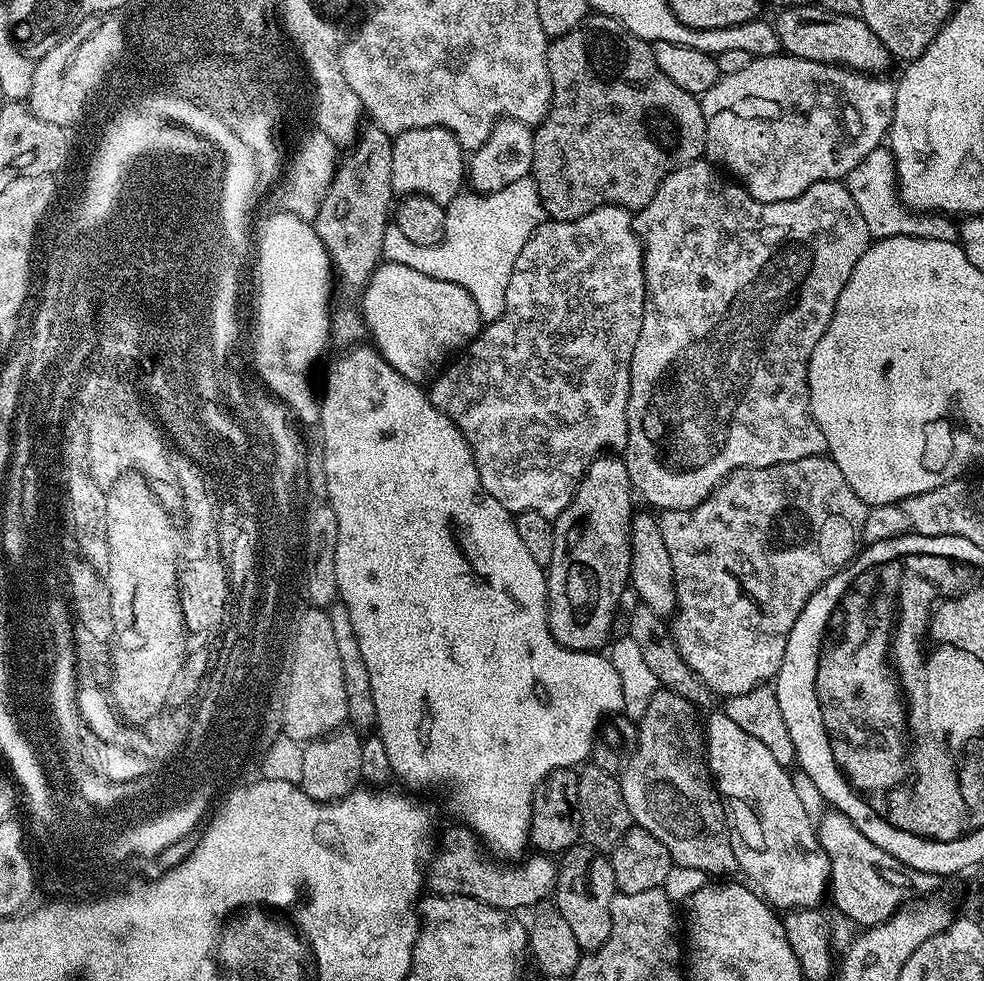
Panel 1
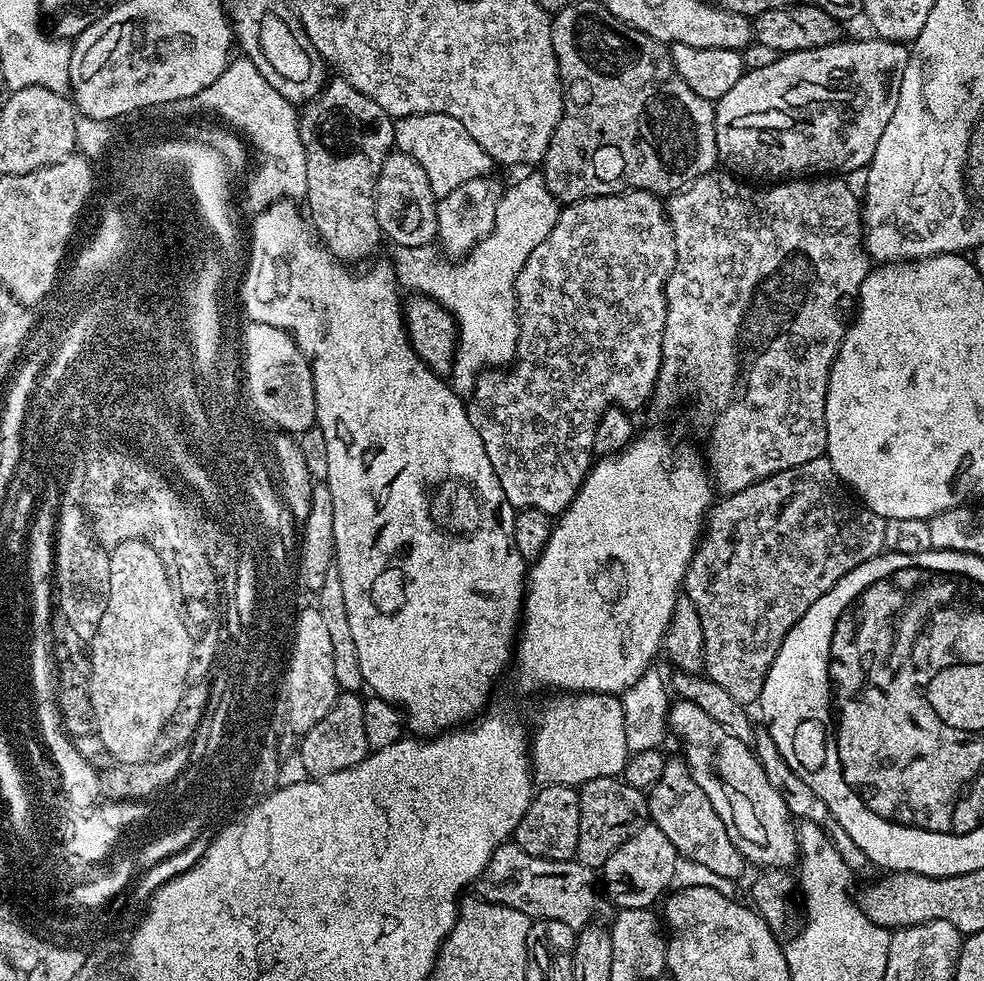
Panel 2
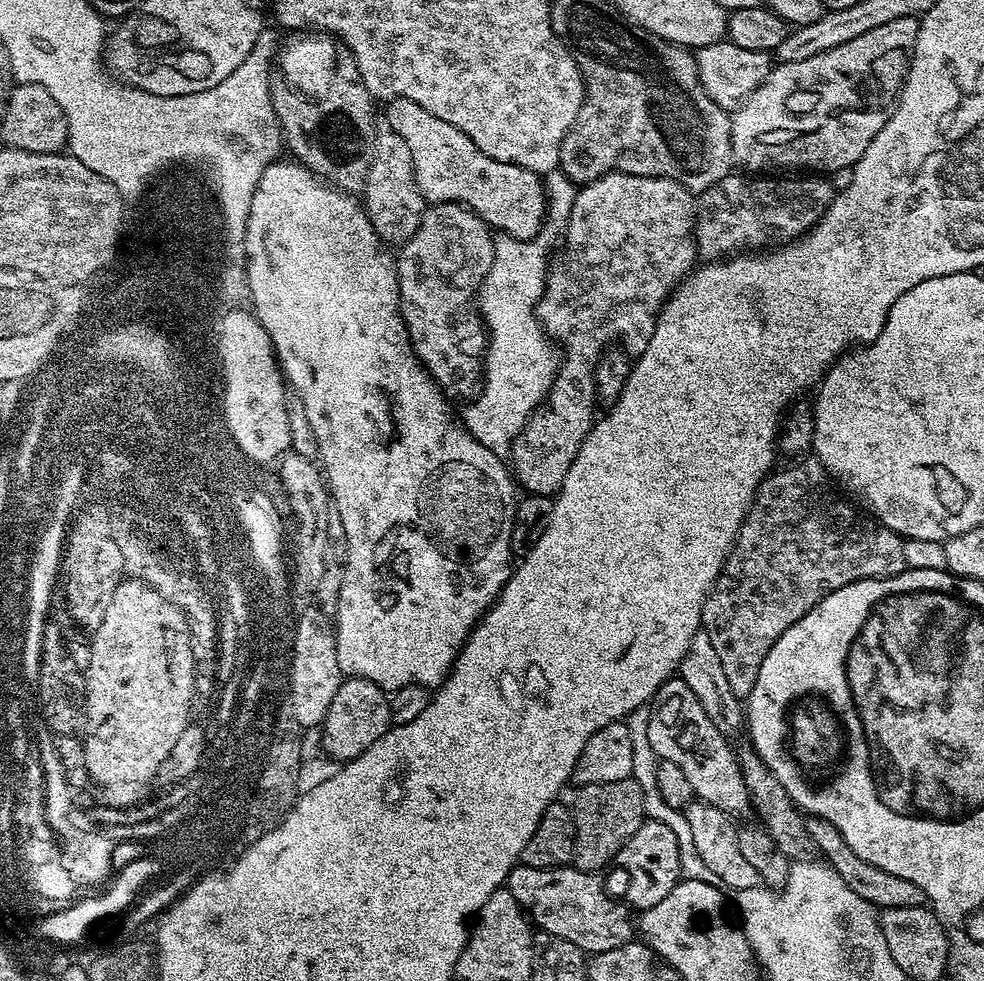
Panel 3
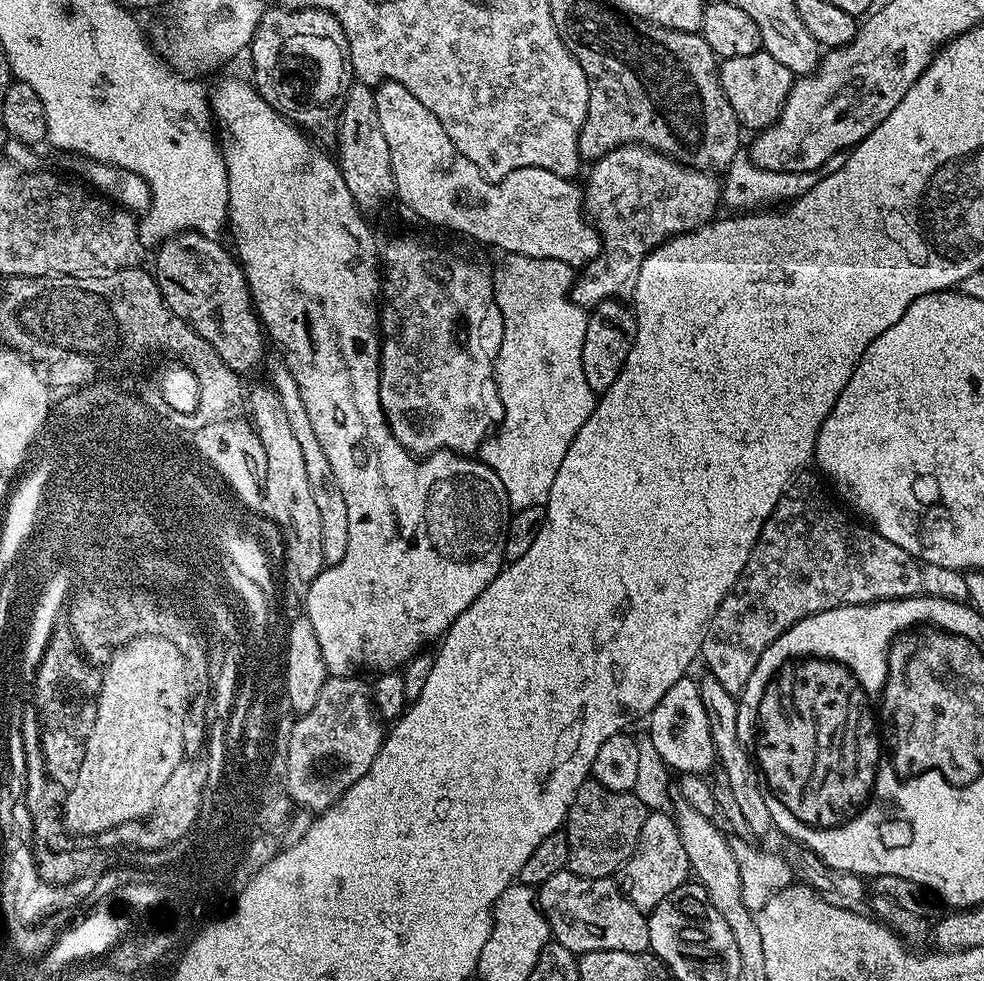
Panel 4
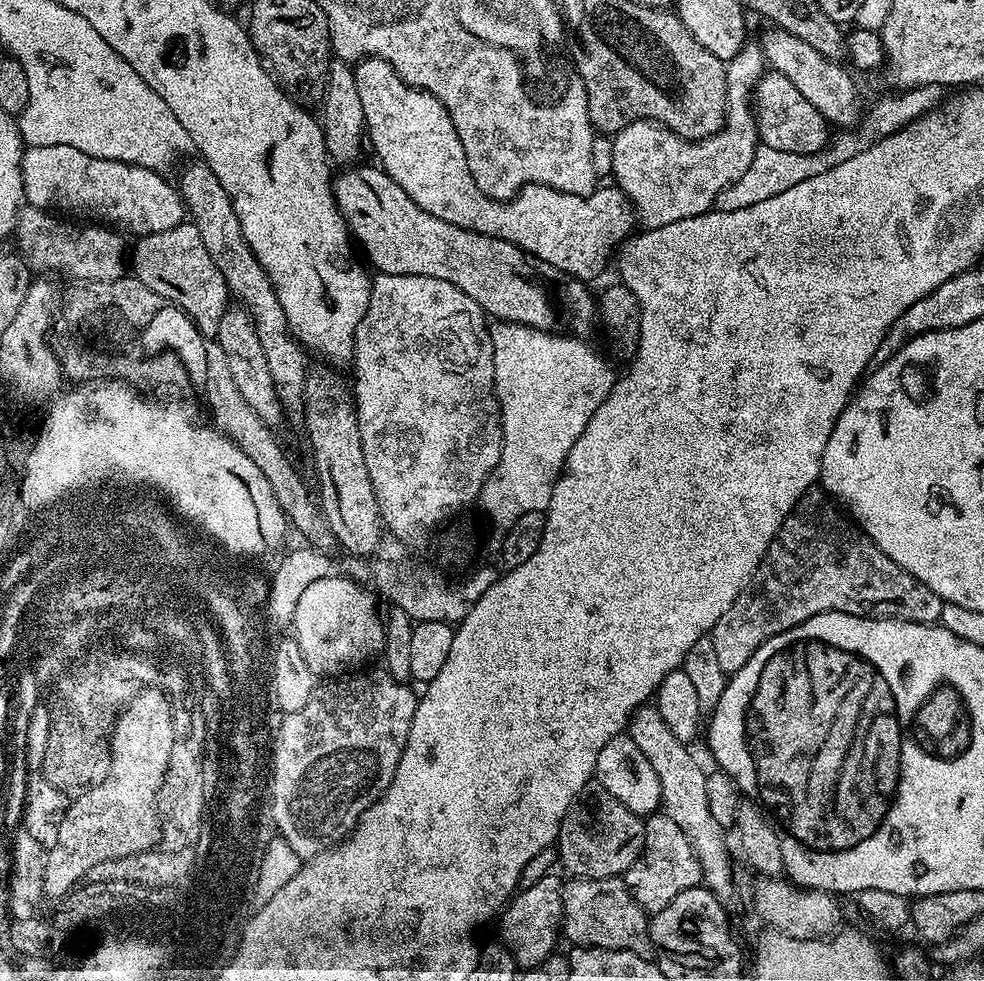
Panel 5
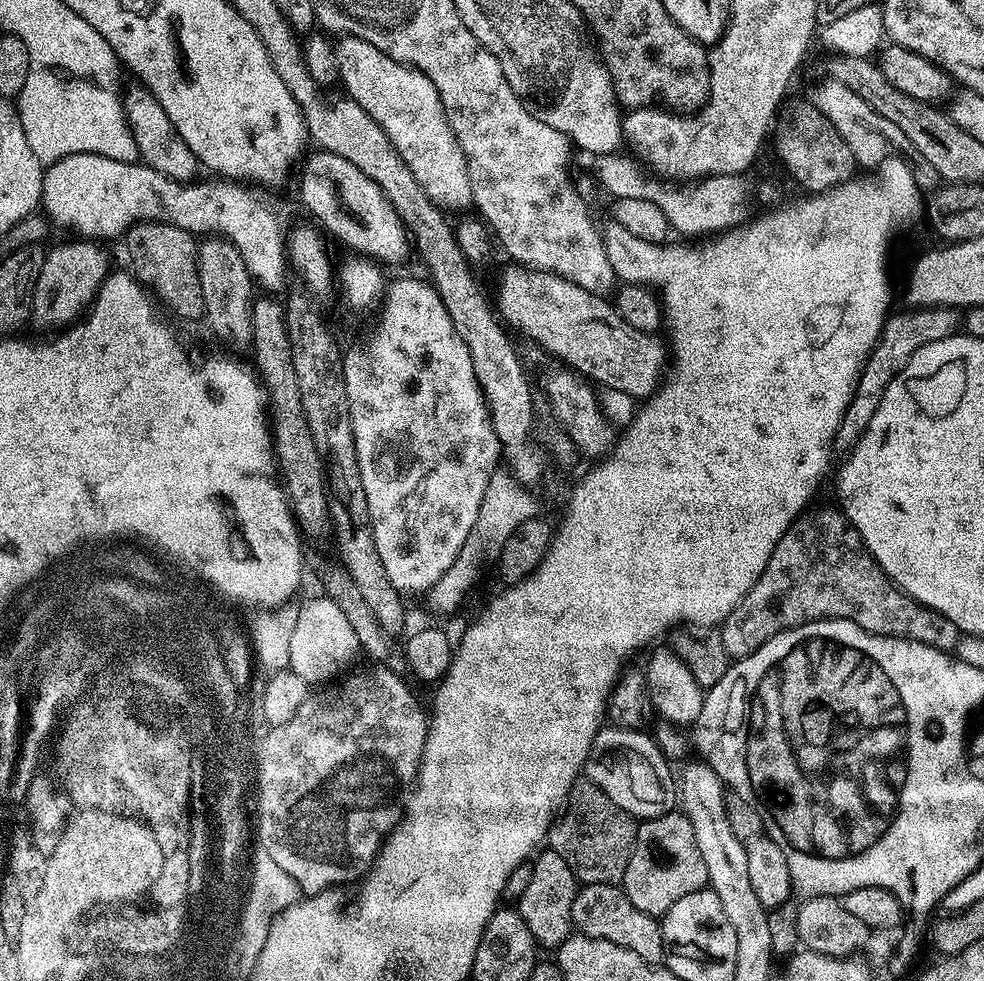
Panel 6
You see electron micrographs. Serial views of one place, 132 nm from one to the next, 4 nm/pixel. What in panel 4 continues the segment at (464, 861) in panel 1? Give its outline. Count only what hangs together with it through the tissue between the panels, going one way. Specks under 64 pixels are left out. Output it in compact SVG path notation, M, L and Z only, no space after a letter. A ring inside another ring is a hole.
M567 870L554 874L554 878L546 878L546 882L539 885L538 903L540 911L548 917L548 931L554 937L555 943L566 946L566 950L577 954L585 952L648 952L650 930L648 916L639 912L622 891L621 885L615 879L603 876L602 878L586 878Z

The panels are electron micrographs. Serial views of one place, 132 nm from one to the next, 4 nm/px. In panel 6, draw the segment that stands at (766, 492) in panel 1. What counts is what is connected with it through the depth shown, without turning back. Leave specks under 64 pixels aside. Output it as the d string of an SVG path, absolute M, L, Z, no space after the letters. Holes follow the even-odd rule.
M835 511L820 512L813 520L801 519L789 528L778 546L774 546L774 554L770 554L770 562L766 562L766 570L762 570L758 582L754 582L746 598L742 598L724 623L719 625L729 657L754 654L762 645L772 641L774 634L815 620L849 620L870 634L906 638L951 653L962 639L958 626L954 626L950 618L924 607L897 588L878 566L876 559L868 553L868 547L862 542L858 530L844 517L843 511Z

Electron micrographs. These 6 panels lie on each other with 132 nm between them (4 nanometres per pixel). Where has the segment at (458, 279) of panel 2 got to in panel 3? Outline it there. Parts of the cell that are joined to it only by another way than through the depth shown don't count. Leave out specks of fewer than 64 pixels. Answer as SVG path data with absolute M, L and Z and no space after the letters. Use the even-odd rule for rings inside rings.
M559 170L543 173L542 179L546 211L540 232L533 240L497 235L492 242L494 258L478 293L478 311L486 329L482 387L475 399L465 403L468 405L464 408L464 416L462 412L462 423L473 438L501 458L509 455L516 435L524 429L533 412L548 399L548 392L562 363L561 349L544 335L544 327L536 316L536 304L544 293L550 257L563 241L564 231L568 228L578 186Z

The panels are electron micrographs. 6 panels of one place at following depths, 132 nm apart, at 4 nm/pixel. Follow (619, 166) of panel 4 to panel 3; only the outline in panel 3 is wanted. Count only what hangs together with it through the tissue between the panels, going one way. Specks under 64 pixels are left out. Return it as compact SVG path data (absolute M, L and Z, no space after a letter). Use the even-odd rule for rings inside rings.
M611 172L577 191L574 210L570 210L568 228L559 249L560 257L558 252L551 261L548 277L544 279L544 293L536 304L536 316L544 327L544 335L562 349L560 371L556 373L548 399L533 412L510 449L510 471L515 483L525 488L525 493L552 496L559 492L594 423L592 404L596 400L596 384L592 374L600 355L613 342L629 354L646 350L660 307L697 263L697 207L693 193L686 186L657 176Z

